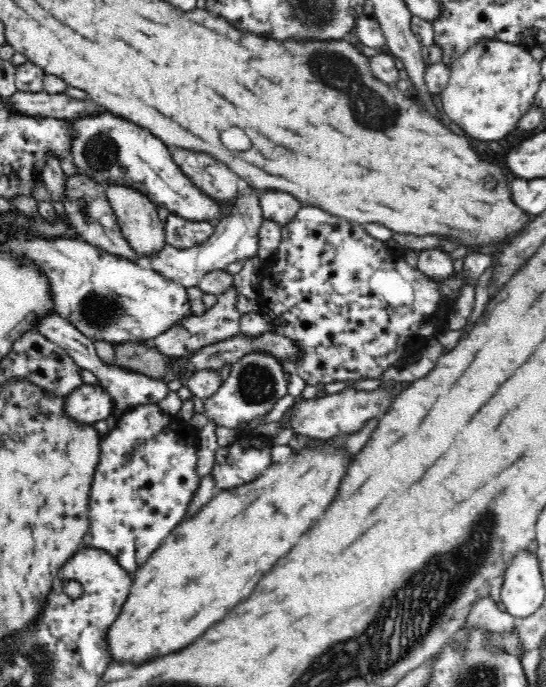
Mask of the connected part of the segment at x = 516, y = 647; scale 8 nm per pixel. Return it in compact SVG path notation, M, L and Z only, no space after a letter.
M517 623L508 631L491 631L484 629L481 636L481 648L492 653L504 653L518 658L522 662L526 647L523 638L520 637L519 625Z

